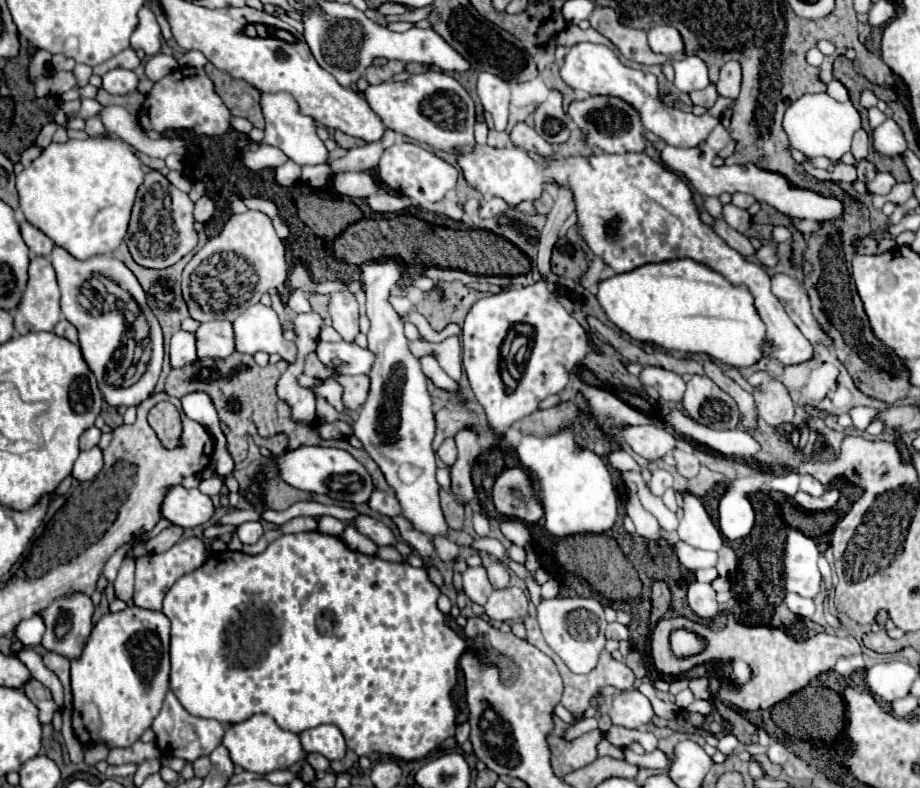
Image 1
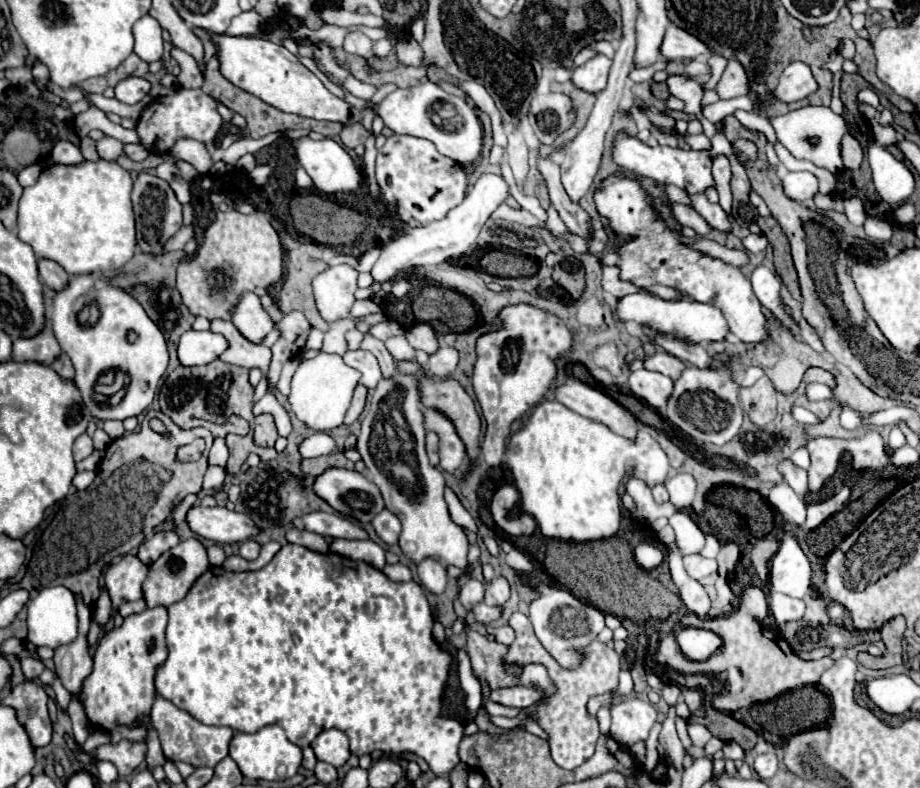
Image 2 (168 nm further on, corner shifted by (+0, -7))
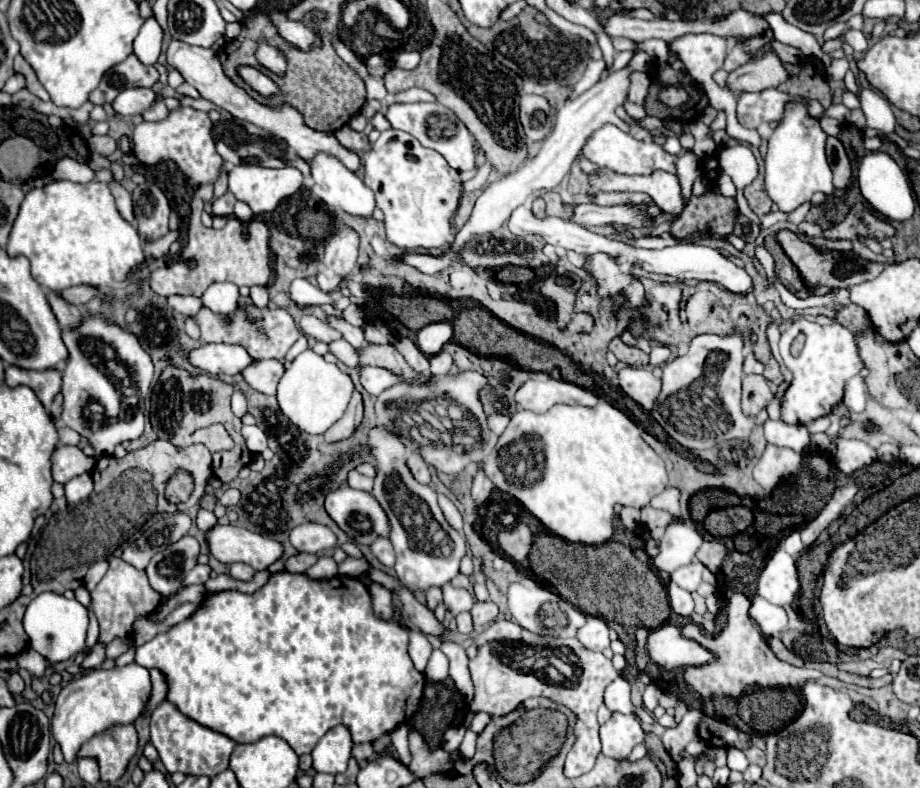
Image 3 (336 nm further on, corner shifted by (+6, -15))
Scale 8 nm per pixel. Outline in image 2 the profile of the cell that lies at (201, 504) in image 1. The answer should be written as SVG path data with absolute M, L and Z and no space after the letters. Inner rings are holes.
M191 506L187 510L187 524L197 536L219 544L239 544L257 534L257 526L251 518L221 506Z

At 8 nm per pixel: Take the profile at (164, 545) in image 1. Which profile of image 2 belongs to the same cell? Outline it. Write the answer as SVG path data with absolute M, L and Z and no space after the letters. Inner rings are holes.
M173 530L169 532L157 532L155 536L151 536L147 542L143 542L139 546L139 552L137 552L137 558L143 562L143 564L153 564L153 560L157 560L163 552L167 552L169 548L175 548L179 544L179 538Z

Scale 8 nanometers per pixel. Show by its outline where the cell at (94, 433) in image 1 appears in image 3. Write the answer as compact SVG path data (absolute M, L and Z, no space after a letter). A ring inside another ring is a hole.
M57 444L55 452L51 454L51 474L53 480L59 484L65 484L67 480L83 472L91 472L91 468L93 468L93 460L85 456L77 446Z

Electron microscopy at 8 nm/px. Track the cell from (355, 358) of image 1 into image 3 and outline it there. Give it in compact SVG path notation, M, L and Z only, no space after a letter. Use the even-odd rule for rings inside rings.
M363 366L361 370L361 384L369 394L381 394L383 390L399 384L403 378L387 368L375 368L375 366Z

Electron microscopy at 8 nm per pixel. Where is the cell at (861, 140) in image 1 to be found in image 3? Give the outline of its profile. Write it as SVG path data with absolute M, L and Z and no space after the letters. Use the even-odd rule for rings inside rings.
M829 136L825 150L827 150L827 162L833 170L833 186L835 190L845 190L851 182L851 162L847 158L843 144L837 138Z

